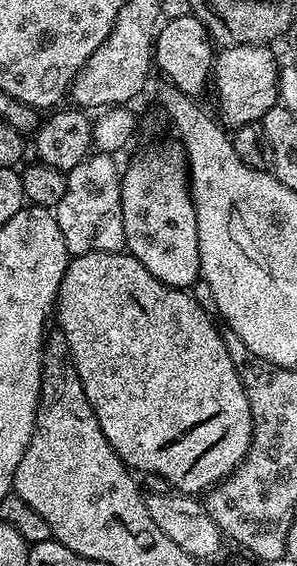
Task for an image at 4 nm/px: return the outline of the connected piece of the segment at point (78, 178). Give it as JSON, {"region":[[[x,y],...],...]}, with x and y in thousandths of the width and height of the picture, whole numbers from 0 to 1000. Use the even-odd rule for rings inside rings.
{"region":[[[300,272],[222,309],[222,336],[185,366],[185,380],[236,454],[421,438],[407,304],[380,283],[367,272]]]}

